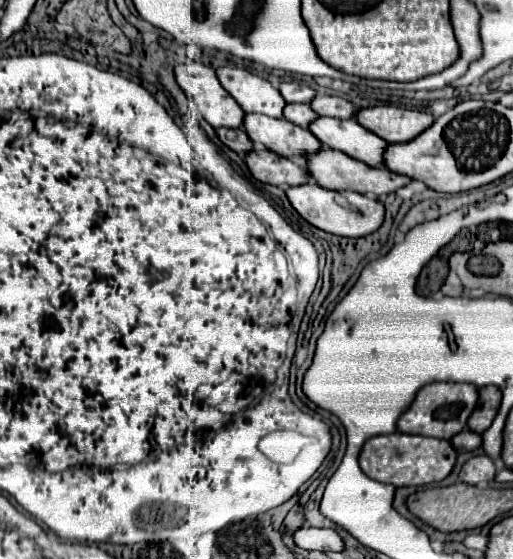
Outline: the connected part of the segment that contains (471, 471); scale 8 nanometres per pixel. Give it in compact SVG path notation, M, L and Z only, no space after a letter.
M482 454L482 456L470 458L462 466L462 470L460 470L460 482L478 486L478 484L486 484L486 482L494 480L494 474L496 474L496 468L494 468L492 458L486 456L486 454Z

